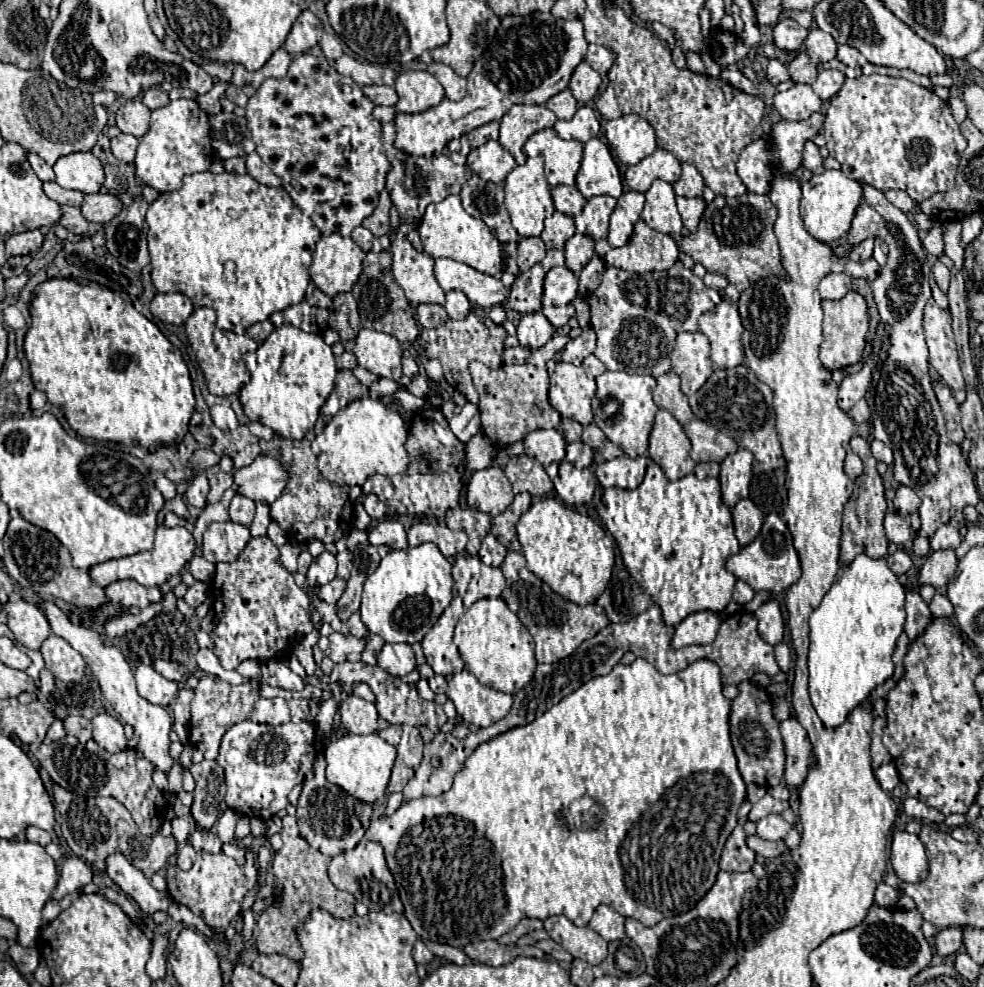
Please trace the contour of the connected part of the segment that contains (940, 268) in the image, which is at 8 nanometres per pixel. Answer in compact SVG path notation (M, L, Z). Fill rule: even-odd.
M941 260L935 262L935 266L933 266L933 276L935 276L935 282L939 284L939 288L941 288L943 292L947 292L947 288L949 288L949 268L947 268Z

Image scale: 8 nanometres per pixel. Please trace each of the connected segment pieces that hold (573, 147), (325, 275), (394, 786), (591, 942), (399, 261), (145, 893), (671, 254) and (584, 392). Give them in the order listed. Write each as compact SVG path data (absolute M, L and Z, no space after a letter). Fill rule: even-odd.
M553 128L533 134L524 145L529 158L543 158L543 172L547 176L549 192L557 184L575 184L577 170L581 166L583 144L577 140L561 140Z
M339 234L321 236L313 254L313 264L309 266L311 280L327 296L335 296L337 292L349 292L361 274L363 258L365 258L365 252L351 238L343 238Z
M389 726L381 730L379 736L397 748L397 760L393 766L391 782L387 787L390 793L401 791L407 780L413 778L415 770L423 760L423 740L415 726Z
M551 916L545 920L545 930L559 946L563 946L573 958L581 958L591 966L601 964L607 958L607 942L589 926L575 926L565 916Z
M413 222L399 225L391 242L395 282L405 290L411 304L445 304L445 292L433 274L435 260L427 252L415 250L407 240L407 234L415 227Z
M121 852L107 856L107 876L125 892L129 894L143 912L153 914L157 910L167 910L171 904L171 898L167 892L159 892L151 886L151 882L145 878L145 874L135 868Z
M639 220L633 228L629 242L621 248L613 248L605 254L605 262L615 268L623 268L627 272L651 272L651 270L667 270L679 258L679 248L669 234L661 234L649 228L643 220Z
M557 362L551 374L549 402L563 416L577 420L581 426L593 422L591 399L596 392L596 382L589 378L583 366Z

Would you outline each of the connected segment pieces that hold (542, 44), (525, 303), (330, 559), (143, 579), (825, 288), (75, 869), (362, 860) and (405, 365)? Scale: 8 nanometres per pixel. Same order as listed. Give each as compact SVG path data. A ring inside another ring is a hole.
M533 12L527 16L505 16L501 18L501 26L497 28L497 34L491 46L481 54L481 58L475 62L473 70L469 72L467 96L459 102L443 98L439 106L433 106L419 114L397 114L395 116L395 128L397 128L395 146L413 156L433 156L435 152L441 154L441 150L453 138L459 138L461 134L471 132L473 128L481 124L501 120L501 116L513 104L545 104L551 96L559 94L561 90L569 86L573 70L585 60L585 56L587 56L587 40L583 36L581 20L559 20L549 12L547 14Z
M535 264L529 272L519 274L515 284L511 286L511 294L507 298L509 308L515 312L521 312L521 314L541 312L543 282L545 282L545 270L541 268L541 264Z
M325 550L309 566L309 570L307 570L307 582L311 586L323 586L323 584L331 582L337 576L335 570L337 570L337 560L335 560L335 556L331 552Z
M159 526L157 528L157 534L155 534L153 550L139 552L139 554L133 554L133 556L127 556L127 558L107 560L103 564L97 564L97 566L93 566L89 570L89 576L101 588L109 586L111 582L117 582L117 580L137 580L141 586L153 588L153 586L163 584L169 576L179 574L179 570L183 568L183 564L193 558L193 548L195 548L193 534L185 526L175 526L175 528L163 528L163 526Z
M827 274L819 282L823 300L841 300L851 290L851 278L847 274Z
M77 856L67 858L63 862L63 866L61 866L59 884L57 884L55 892L53 892L53 900L61 900L63 896L71 894L73 890L87 886L91 882L91 878L93 878L91 866L85 860L77 858Z
M361 840L353 850L345 850L341 854L333 856L333 860L329 864L329 878L339 890L353 894L355 900L363 902L369 910L387 912L387 914L403 912L399 894L395 892L395 880L393 880L387 864L385 864L383 848L379 842Z
M403 356L402 358L402 372L405 372L403 374L403 378L399 378L399 384L409 384L409 378L413 376L413 374L417 374L417 364L411 356Z

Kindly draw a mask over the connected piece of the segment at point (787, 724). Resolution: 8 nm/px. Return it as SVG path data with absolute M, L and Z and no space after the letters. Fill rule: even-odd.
M795 716L783 720L779 724L779 730L783 736L785 756L787 756L785 782L787 782L787 786L797 788L803 784L803 780L807 776L807 768L811 764L811 742L807 740L807 732L797 722Z

